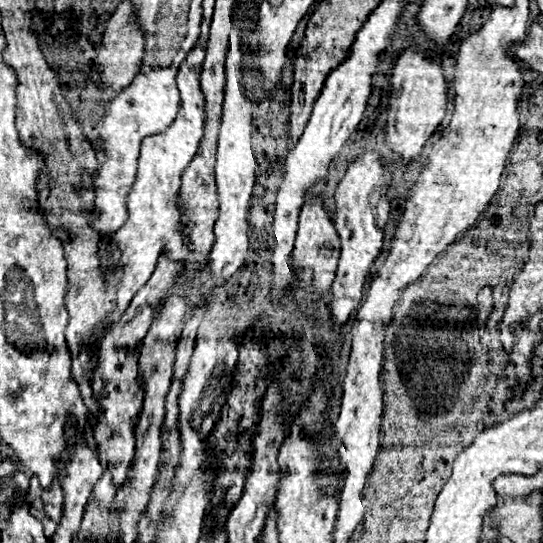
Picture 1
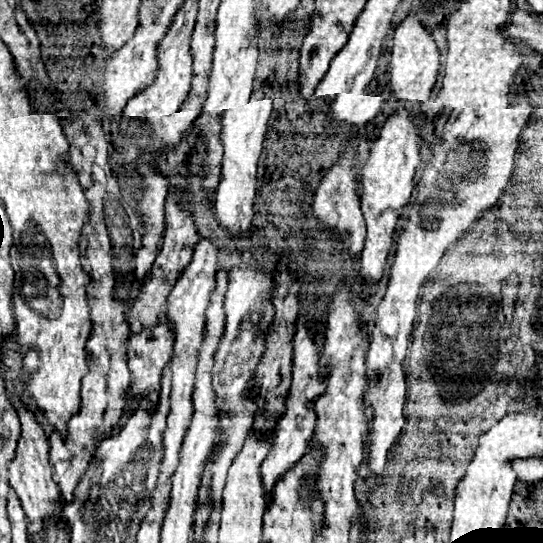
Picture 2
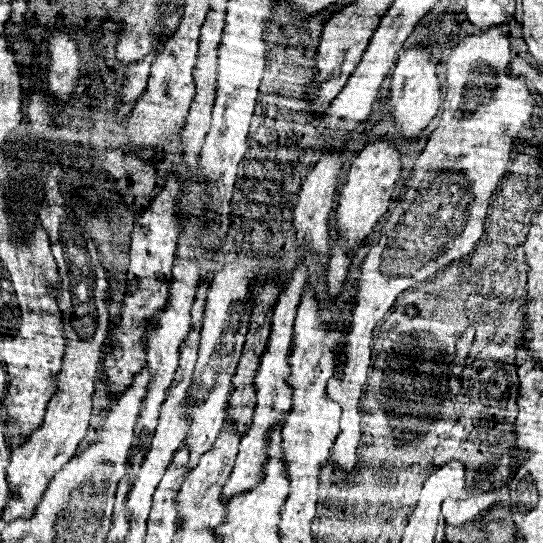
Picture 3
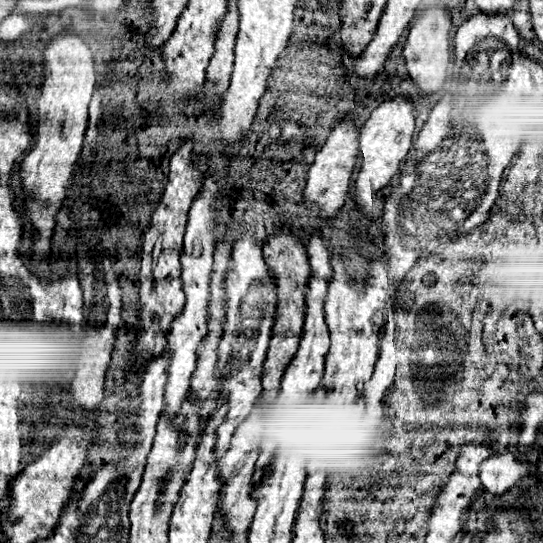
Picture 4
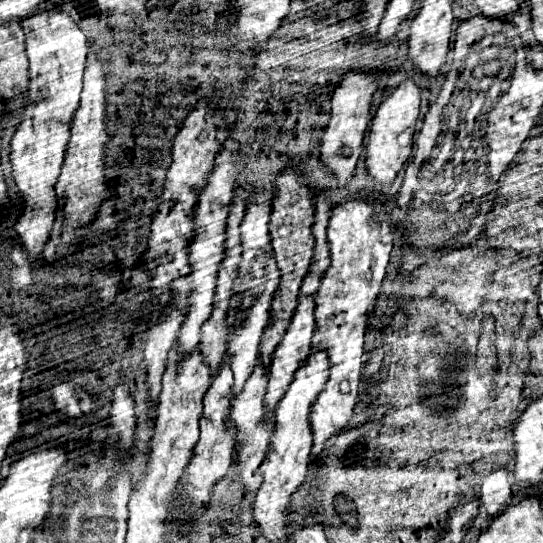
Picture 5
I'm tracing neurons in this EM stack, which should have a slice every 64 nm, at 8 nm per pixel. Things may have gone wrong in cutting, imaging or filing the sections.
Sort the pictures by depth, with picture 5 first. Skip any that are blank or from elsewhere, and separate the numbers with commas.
5, 4, 3, 2, 1

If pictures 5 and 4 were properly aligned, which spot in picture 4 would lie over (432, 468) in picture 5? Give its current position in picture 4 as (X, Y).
(430, 452)

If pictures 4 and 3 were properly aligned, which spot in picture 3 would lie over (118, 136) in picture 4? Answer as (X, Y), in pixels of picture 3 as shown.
(104, 125)

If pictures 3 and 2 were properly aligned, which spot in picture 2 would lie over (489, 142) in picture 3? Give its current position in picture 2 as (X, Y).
(490, 96)

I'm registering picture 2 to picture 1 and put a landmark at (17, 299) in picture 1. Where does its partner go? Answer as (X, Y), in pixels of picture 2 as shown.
(34, 261)

